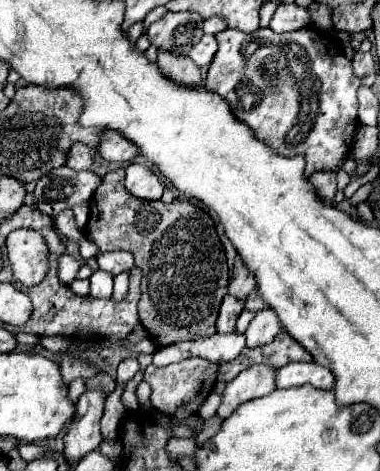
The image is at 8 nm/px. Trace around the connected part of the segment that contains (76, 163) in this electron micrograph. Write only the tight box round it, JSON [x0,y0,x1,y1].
[67,144,93,170]

